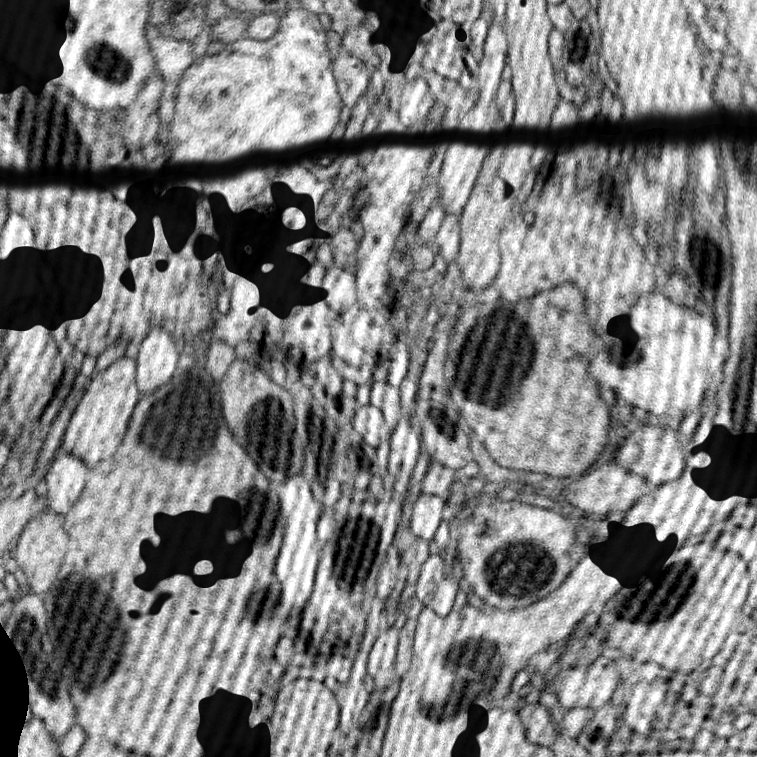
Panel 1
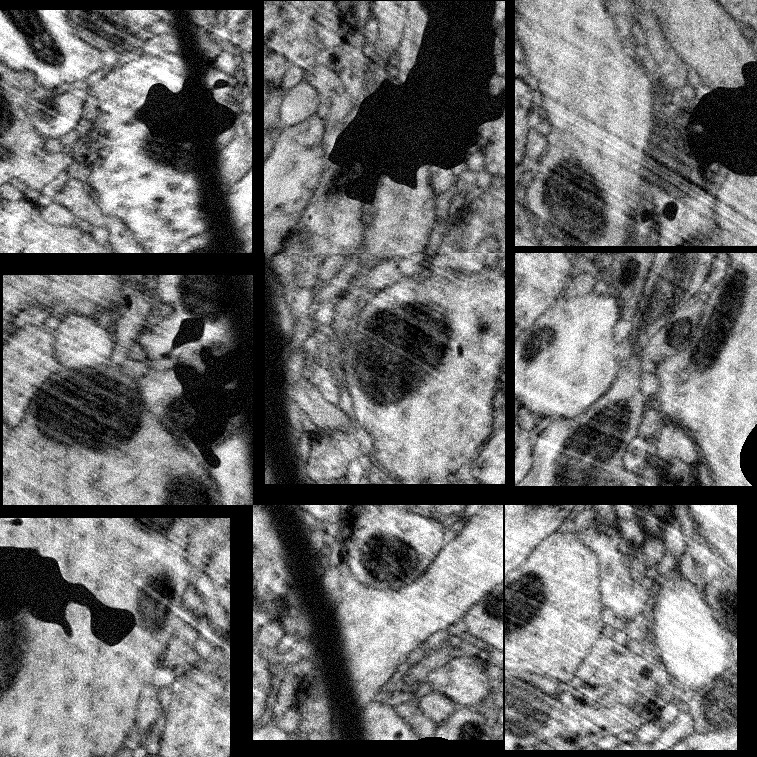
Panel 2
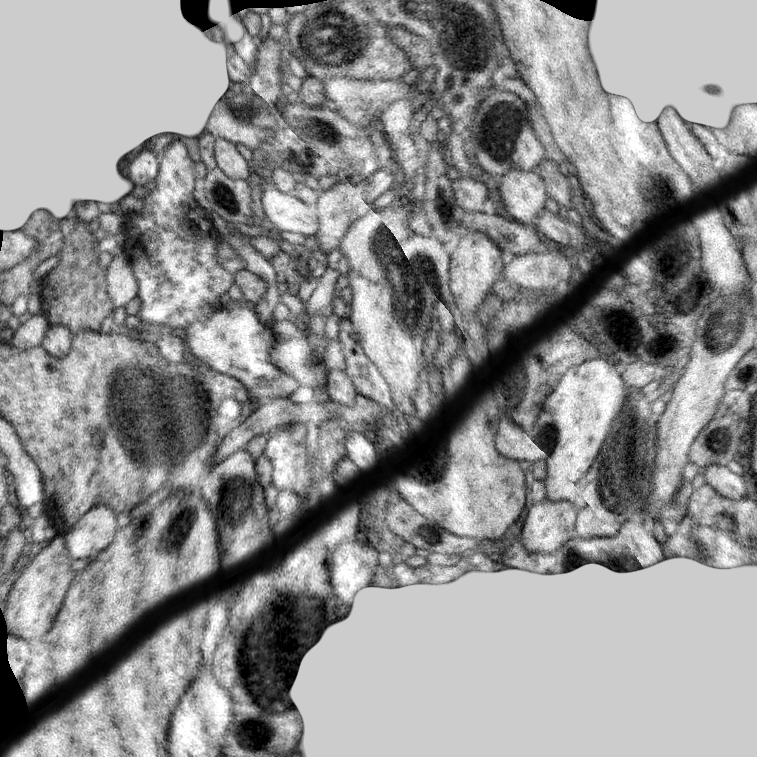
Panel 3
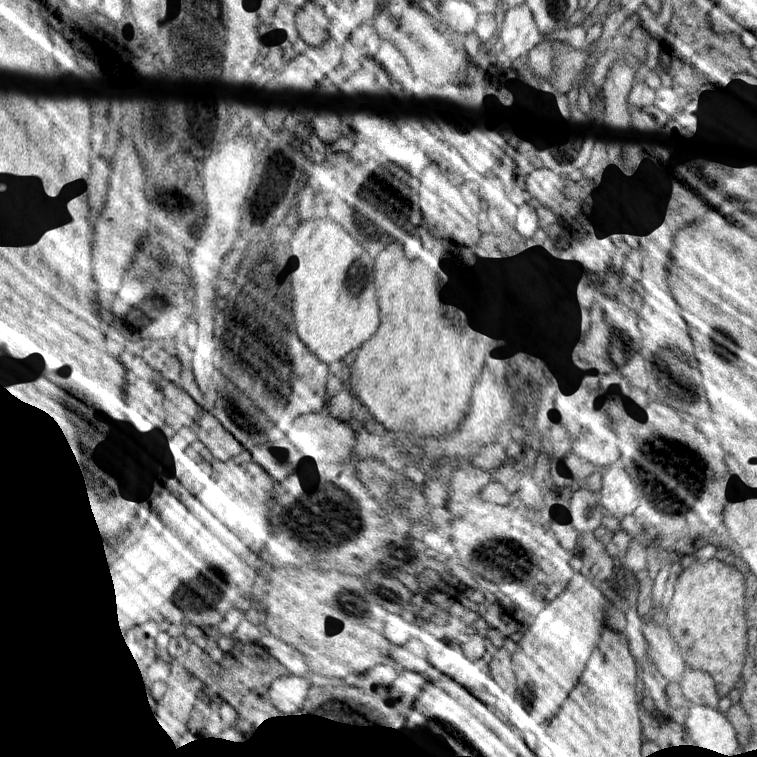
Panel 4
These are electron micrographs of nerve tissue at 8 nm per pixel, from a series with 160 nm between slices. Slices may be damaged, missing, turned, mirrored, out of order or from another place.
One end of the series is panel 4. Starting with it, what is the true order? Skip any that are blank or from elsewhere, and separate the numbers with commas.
4, 3, 1, 2

